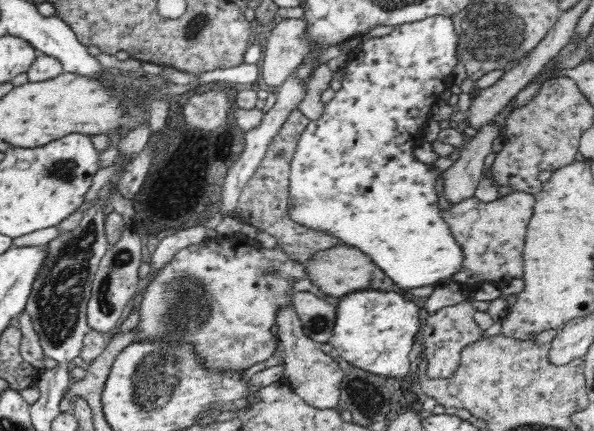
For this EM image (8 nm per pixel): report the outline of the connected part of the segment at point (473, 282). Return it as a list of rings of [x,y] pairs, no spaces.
[[[513,190],[507,195],[483,202],[473,196],[449,205],[440,211],[442,218],[449,224],[453,238],[463,250],[463,267],[451,280],[460,285],[466,294],[477,291],[481,283],[491,283],[504,287],[514,277],[522,277],[524,259],[522,251],[526,238],[527,224],[533,215],[536,199],[533,194]]]

